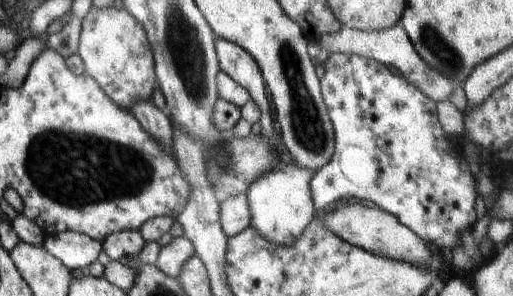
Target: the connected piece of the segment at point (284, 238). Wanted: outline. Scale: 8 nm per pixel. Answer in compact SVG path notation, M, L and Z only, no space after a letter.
M278 164L276 168L261 175L246 193L250 212L250 227L255 228L261 238L271 244L280 246L292 245L302 235L305 227L318 215L314 207L310 180L318 170L300 168L294 164Z

